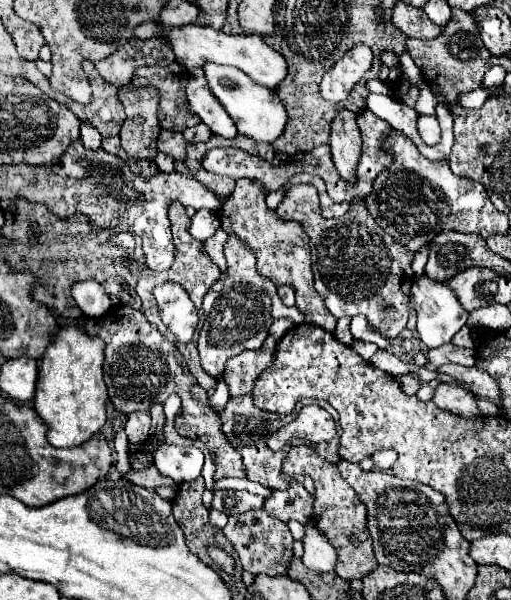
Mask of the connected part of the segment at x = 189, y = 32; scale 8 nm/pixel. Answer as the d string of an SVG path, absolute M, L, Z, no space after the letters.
M189 24L189 26L181 26L181 28L163 26L163 32L159 32L159 36L169 40L169 44L173 46L173 52L177 56L177 62L183 64L185 68L203 66L207 62L235 66L235 68L243 70L251 80L255 80L257 84L261 84L265 88L275 88L287 76L287 62L283 60L283 56L279 52L275 52L269 44L265 44L261 36L255 36L255 34L229 36L221 30Z

